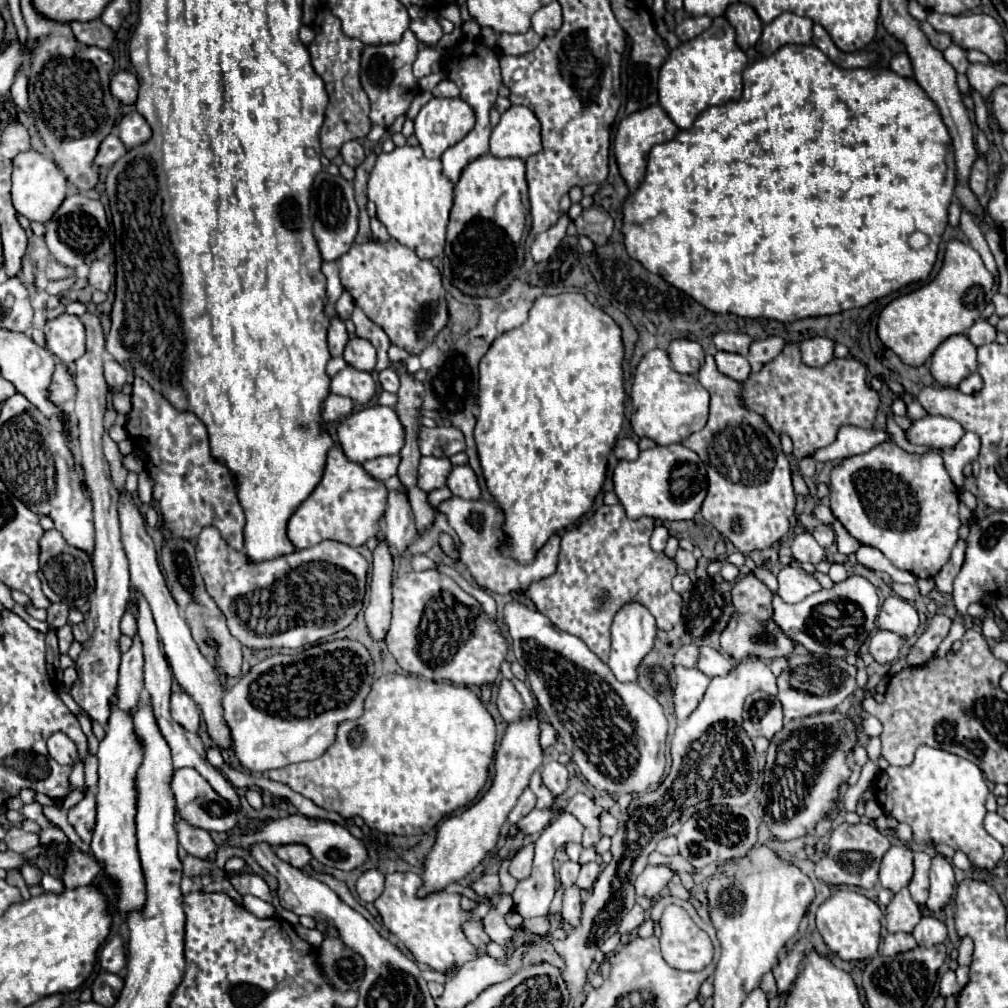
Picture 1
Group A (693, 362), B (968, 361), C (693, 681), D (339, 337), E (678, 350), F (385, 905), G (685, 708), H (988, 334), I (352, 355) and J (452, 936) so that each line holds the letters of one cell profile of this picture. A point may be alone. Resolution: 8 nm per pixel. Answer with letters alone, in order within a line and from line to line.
A E
B
C G
D
F J
H
I

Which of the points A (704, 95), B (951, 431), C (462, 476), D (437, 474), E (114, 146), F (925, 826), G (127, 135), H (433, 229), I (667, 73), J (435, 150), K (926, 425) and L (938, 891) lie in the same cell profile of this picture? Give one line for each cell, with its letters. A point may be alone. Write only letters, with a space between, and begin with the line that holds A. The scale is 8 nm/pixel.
A I
B K
C
D
E
F
G
H
J
L

